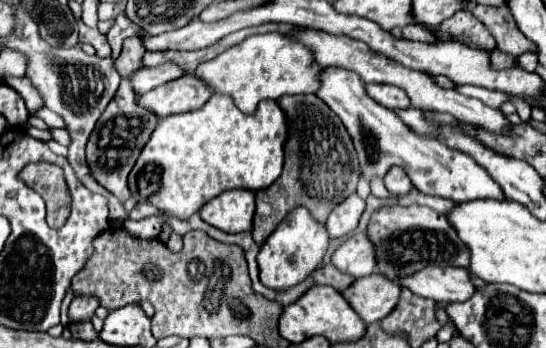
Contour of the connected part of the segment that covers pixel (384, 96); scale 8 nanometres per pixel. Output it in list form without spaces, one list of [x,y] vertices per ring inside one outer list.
[[[367,83],[365,89],[367,89],[367,95],[373,101],[377,101],[379,105],[383,105],[383,107],[389,107],[389,109],[405,109],[405,107],[409,107],[409,97],[397,87]]]

